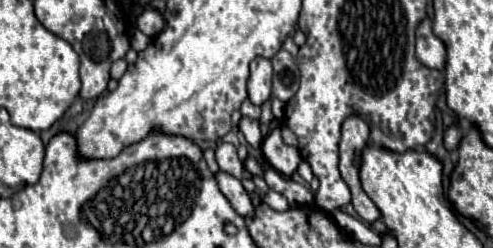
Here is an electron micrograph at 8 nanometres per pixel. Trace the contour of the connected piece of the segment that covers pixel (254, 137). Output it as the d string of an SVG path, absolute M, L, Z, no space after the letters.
M243 117L243 119L239 121L239 131L245 135L247 143L249 143L253 149L259 149L259 147L261 147L263 137L261 137L261 131L259 131L259 123L257 123L255 119Z

